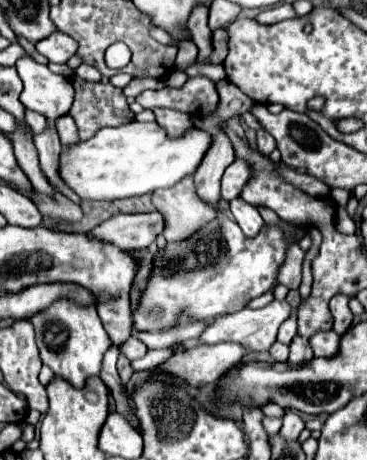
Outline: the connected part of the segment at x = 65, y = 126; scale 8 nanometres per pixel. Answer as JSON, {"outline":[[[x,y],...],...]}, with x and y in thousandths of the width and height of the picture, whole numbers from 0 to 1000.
{"outline":[[[169,250],[163,259],[153,259],[153,276],[158,276],[158,293],[174,320],[213,307],[213,276],[191,250]]]}

